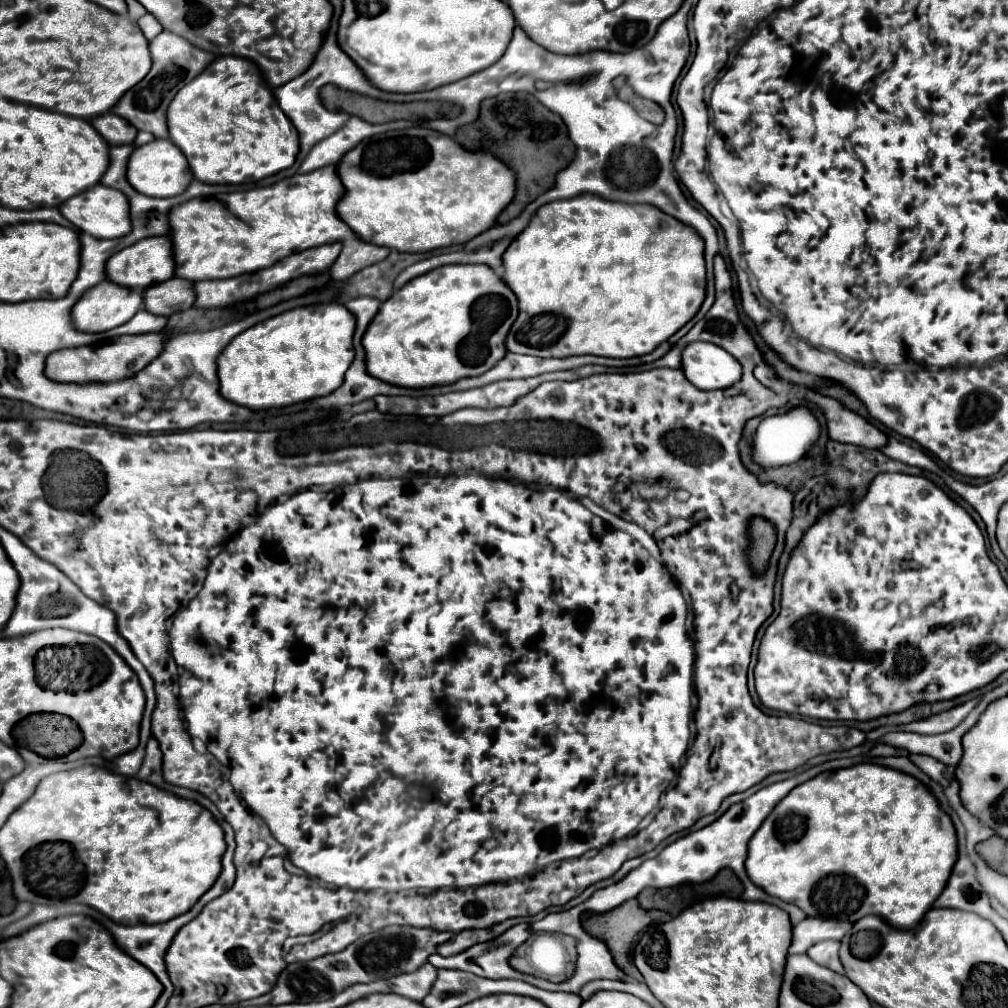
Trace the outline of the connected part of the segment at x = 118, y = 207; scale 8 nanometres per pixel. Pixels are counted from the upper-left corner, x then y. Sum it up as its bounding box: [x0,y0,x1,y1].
[61,184,131,238]

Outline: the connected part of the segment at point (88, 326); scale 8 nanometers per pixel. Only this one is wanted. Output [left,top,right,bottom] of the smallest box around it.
[71,282,143,332]

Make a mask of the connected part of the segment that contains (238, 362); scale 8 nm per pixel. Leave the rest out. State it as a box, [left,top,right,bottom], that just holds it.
[217,302,355,410]

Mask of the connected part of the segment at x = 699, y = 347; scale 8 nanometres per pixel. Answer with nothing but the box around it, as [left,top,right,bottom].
[681,342,741,390]

